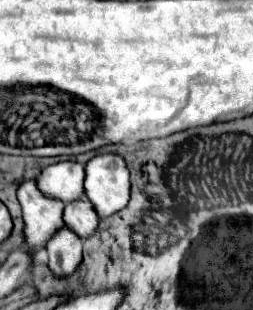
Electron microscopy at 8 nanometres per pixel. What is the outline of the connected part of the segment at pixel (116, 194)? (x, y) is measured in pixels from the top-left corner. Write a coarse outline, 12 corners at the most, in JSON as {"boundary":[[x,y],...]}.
{"boundary":[[122,156],[86,164],[86,196],[100,218],[130,200]]}

